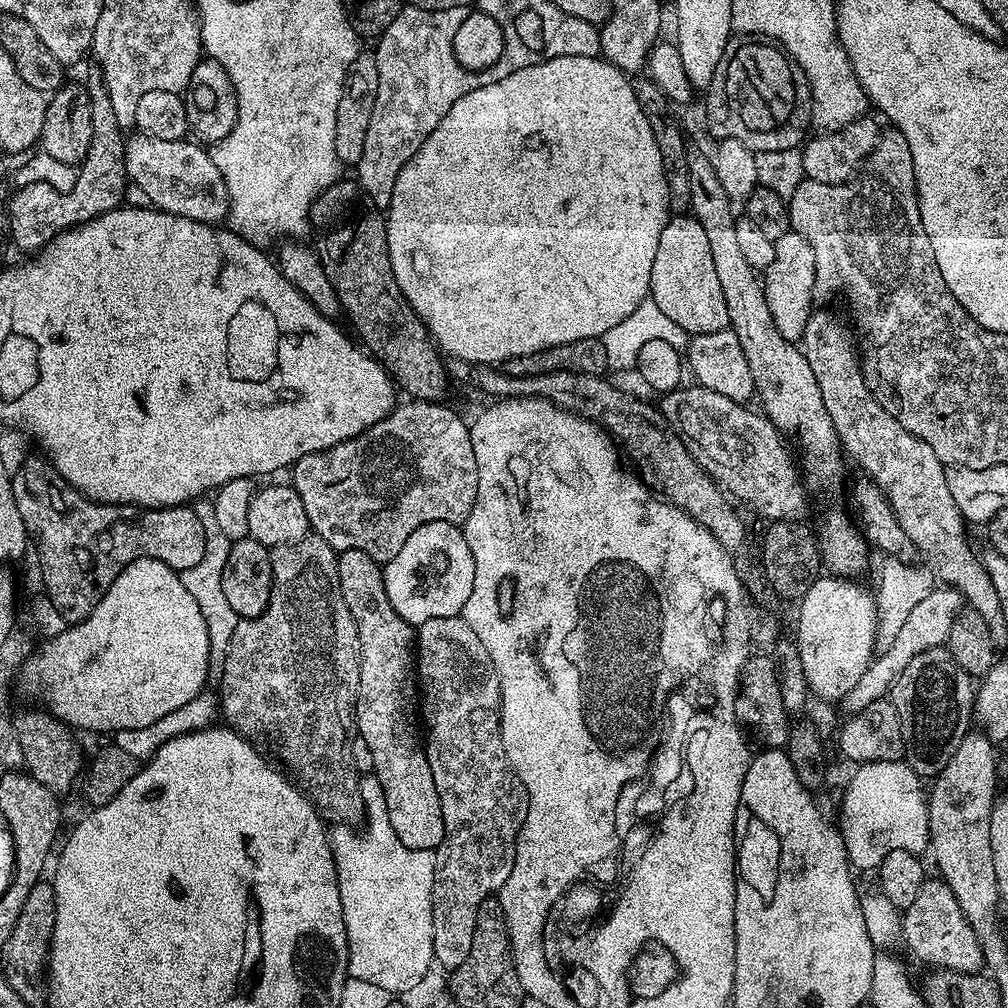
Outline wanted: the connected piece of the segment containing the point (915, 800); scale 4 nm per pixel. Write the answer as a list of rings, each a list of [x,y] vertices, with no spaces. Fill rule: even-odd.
[[[903,759],[890,762],[870,762],[859,765],[857,772],[848,780],[848,789],[844,792],[844,801],[840,804],[840,820],[838,827],[844,839],[848,862],[853,869],[879,869],[882,858],[890,854],[890,850],[906,850],[924,854],[929,851],[928,843],[928,797],[925,789],[920,789],[921,777]]]

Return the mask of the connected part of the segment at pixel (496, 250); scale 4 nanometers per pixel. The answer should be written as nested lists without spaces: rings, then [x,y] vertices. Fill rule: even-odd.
[[[563,56],[550,58],[546,62],[538,62],[538,66],[522,66],[522,70],[514,70],[514,74],[506,74],[506,78],[498,78],[498,82],[490,82],[490,86],[482,86],[478,90],[470,90],[470,94],[462,94],[454,106],[434,126],[434,134],[422,142],[418,154],[402,166],[398,174],[398,182],[394,182],[394,194],[390,198],[390,206],[386,210],[386,223],[388,225],[388,249],[390,250],[390,266],[394,270],[394,278],[410,306],[418,314],[418,318],[428,328],[429,334],[441,353],[449,357],[465,360],[470,366],[500,366],[510,358],[518,358],[522,354],[534,354],[538,350],[546,350],[554,346],[562,346],[566,342],[578,342],[578,338],[601,338],[610,330],[610,326],[618,326],[643,300],[649,299],[651,286],[651,270],[654,265],[654,256],[658,249],[658,240],[663,228],[670,219],[670,189],[668,186],[668,173],[664,170],[662,153],[658,150],[658,142],[654,142],[654,130],[650,130],[650,122],[646,122],[646,114],[642,114],[642,106],[638,106],[638,98],[634,98],[632,80],[626,78],[625,73],[615,68],[609,60],[600,56]]]

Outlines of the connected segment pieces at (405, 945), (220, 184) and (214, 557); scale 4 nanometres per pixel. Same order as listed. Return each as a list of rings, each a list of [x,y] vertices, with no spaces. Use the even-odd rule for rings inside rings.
[[[336,826],[331,829],[332,853],[338,874],[338,894],[342,898],[342,918],[346,922],[346,938],[348,939],[348,974],[351,979],[370,982],[374,986],[382,986],[390,994],[403,994],[417,985],[426,975],[434,959],[434,922],[432,921],[432,874],[434,871],[434,856],[432,852],[416,852],[412,848],[402,846],[397,839],[391,841],[389,848],[375,844],[368,836],[359,836],[356,830],[348,826]]]
[[[141,131],[135,135],[129,135],[126,140],[124,169],[129,181],[145,191],[153,207],[203,224],[217,225],[227,219],[229,191],[205,147],[188,138],[163,140]]]
[[[208,498],[197,499],[192,506],[195,514],[198,515],[198,522],[202,525],[202,532],[206,537],[206,552],[199,561],[183,567],[180,572],[180,581],[194,596],[194,600],[199,604],[199,610],[206,621],[207,633],[210,634],[211,658],[209,669],[213,677],[218,678],[223,672],[225,654],[228,653],[230,639],[234,636],[237,629],[237,622],[240,619],[237,612],[226,600],[226,594],[222,589],[222,572],[225,570],[226,559],[232,549],[233,541],[230,541],[219,525],[218,518],[215,517],[212,500]]]

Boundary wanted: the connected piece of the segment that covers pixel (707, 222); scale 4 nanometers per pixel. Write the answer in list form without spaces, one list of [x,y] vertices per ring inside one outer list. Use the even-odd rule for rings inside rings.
[[[689,155],[687,170],[690,212],[706,230],[711,257],[714,258],[719,285],[722,286],[729,311],[728,327],[734,334],[738,334],[742,354],[746,354],[750,362],[755,395],[758,400],[760,396],[759,407],[768,421],[785,437],[796,436],[797,446],[804,451],[802,472],[807,483],[828,488],[839,482],[844,468],[840,462],[840,439],[830,414],[826,414],[826,405],[822,403],[818,378],[814,378],[814,370],[810,370],[810,362],[806,362],[803,351],[793,341],[782,338],[776,323],[772,321],[761,277],[757,269],[746,262],[738,237],[734,235],[738,219],[737,213],[732,213],[734,201],[726,194],[726,190],[722,190],[722,182],[718,182],[718,174],[714,174],[711,159],[707,155]]]

